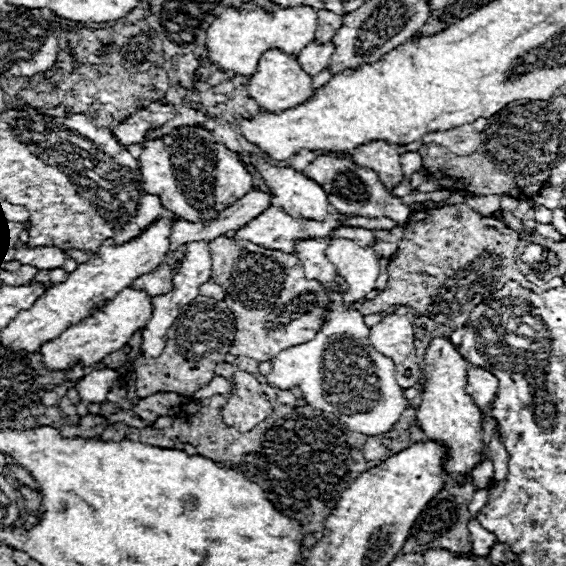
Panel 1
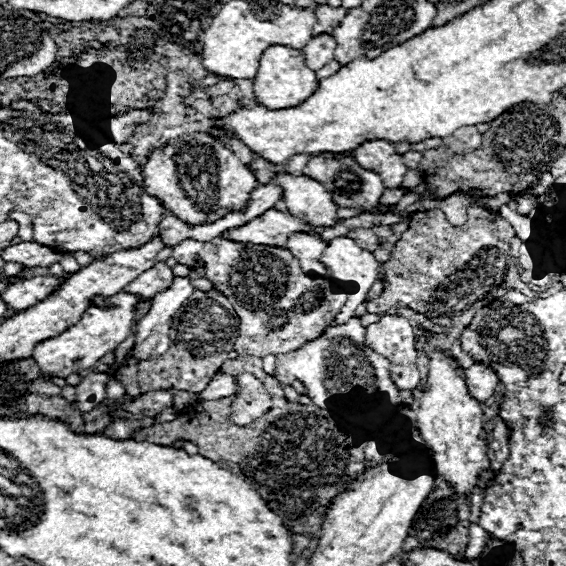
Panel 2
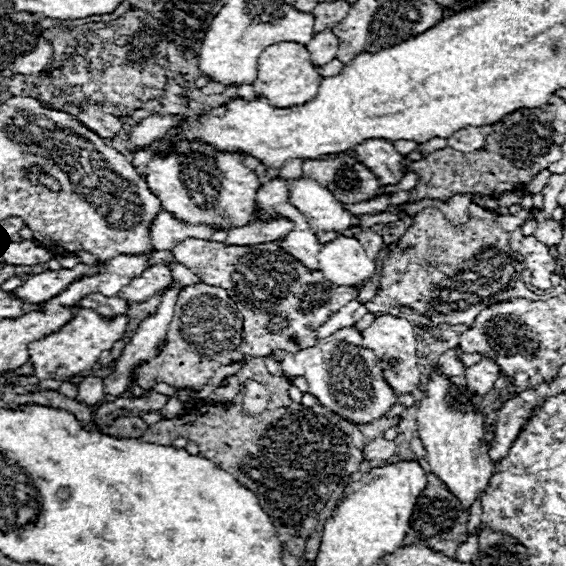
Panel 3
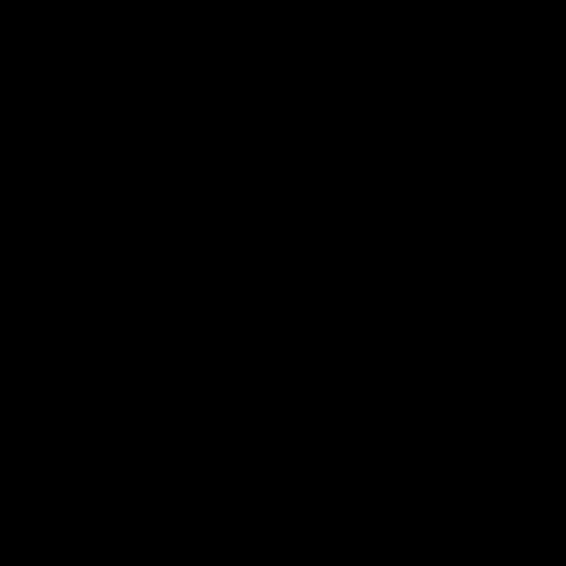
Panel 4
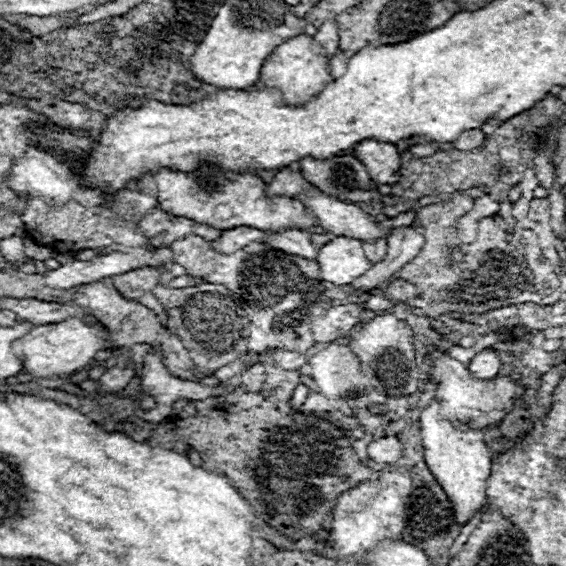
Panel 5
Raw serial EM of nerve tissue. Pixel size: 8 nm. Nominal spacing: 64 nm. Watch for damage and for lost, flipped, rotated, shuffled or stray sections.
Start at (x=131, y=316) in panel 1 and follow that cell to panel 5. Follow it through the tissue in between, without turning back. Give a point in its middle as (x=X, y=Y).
(x=49, y=350)

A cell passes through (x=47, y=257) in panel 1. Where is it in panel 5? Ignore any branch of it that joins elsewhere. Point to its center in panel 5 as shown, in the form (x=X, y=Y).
(x=11, y=249)

